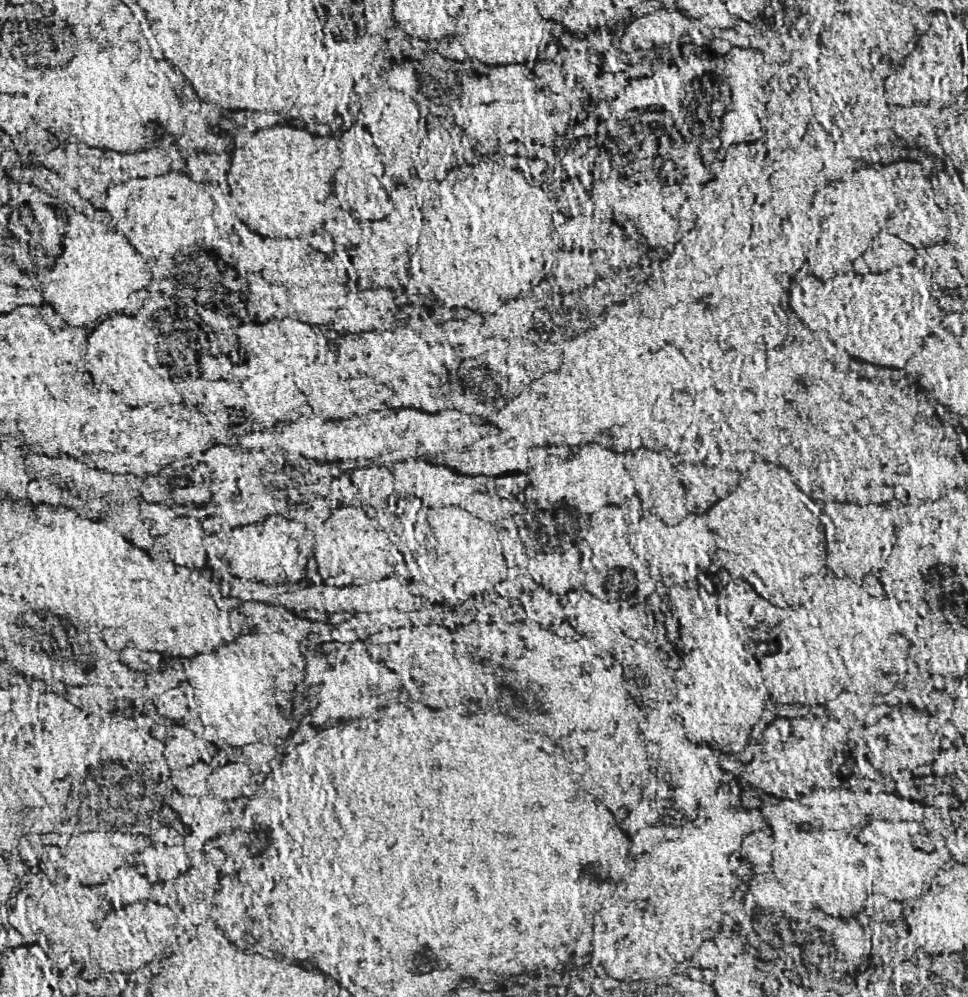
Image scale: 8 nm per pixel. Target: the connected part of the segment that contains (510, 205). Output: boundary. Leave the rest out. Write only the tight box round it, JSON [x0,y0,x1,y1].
[411,162,565,316]

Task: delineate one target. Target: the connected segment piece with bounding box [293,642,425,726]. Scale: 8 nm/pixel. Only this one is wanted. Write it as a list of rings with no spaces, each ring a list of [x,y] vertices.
[[[319,644],[317,654],[309,658],[305,678],[297,684],[293,720],[307,714],[313,726],[321,726],[341,718],[363,718],[391,700],[419,700],[423,698],[423,692],[425,686],[421,682],[403,678],[379,662],[359,656],[347,644]]]

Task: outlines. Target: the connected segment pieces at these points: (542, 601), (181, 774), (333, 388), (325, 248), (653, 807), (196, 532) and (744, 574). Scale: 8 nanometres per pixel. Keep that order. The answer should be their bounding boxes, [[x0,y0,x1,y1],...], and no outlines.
[[519,588,569,626],[173,760,213,796],[295,352,355,420],[307,230,335,254],[623,800,661,836],[165,518,207,568],[705,460,823,608]]

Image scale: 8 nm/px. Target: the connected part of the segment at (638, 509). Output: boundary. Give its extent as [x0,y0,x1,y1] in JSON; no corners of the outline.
[621,494,645,524]

